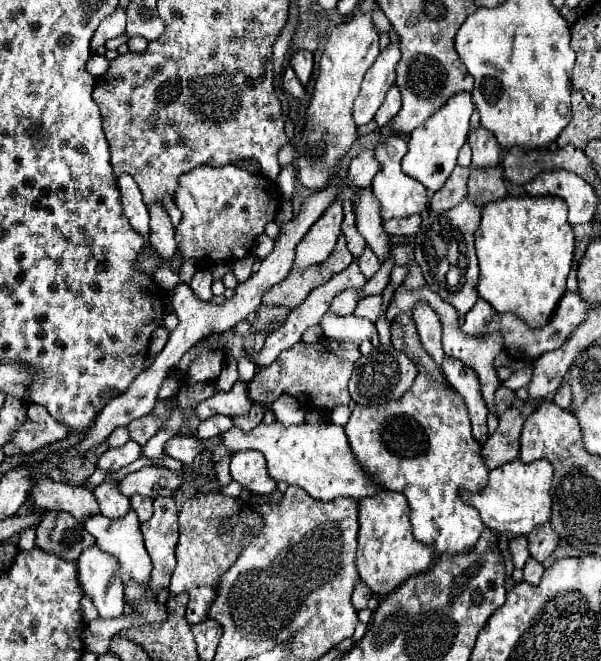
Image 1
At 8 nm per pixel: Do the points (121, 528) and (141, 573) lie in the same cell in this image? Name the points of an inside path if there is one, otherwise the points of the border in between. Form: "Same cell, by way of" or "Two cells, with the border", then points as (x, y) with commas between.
Same cell, by way of (130, 551)

